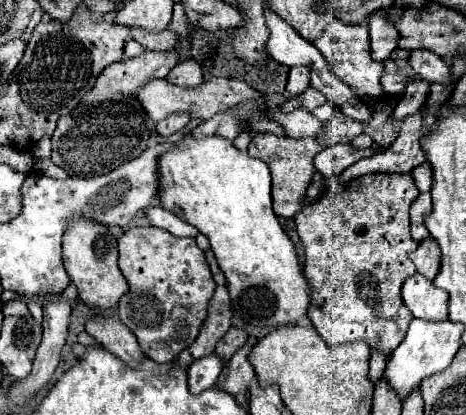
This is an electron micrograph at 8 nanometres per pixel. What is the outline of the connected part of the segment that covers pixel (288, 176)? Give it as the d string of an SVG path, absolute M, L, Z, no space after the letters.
M271 132L265 134L253 134L253 140L249 144L249 154L253 154L259 160L265 160L269 164L271 176L273 176L273 212L283 218L293 218L297 212L303 210L303 198L305 190L313 180L315 174L315 164L313 158L327 148L329 142L327 138L321 136L311 136L311 138L287 138L287 136L277 136Z

